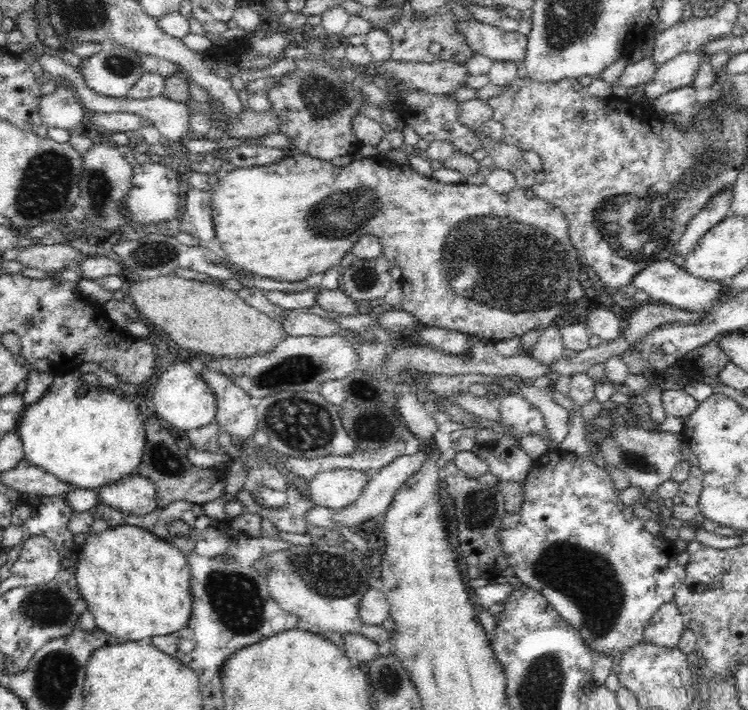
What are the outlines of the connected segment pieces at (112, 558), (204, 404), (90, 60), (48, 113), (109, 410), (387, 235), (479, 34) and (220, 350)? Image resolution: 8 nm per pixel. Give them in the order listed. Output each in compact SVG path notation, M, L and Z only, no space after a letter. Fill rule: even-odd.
M123 525L106 528L89 535L79 547L75 577L87 608L94 615L98 629L115 636L118 643L172 634L186 626L190 618L192 593L190 592L190 565L184 552L160 539L146 528Z
M178 362L166 368L166 372L158 378L152 396L155 414L168 427L191 431L206 426L215 420L217 400L212 389L200 374L195 374L189 362Z
M104 44L98 54L81 59L78 69L88 89L109 97L122 98L144 73L142 57L133 49Z
M70 86L56 88L56 90L40 98L38 104L40 117L50 128L76 128L86 121L86 108L76 92Z
M80 368L73 371L74 372L68 372L68 374L55 376L54 382L52 382L52 384L50 384L50 388L48 388L48 392L46 392L46 394L44 394L38 402L27 406L22 411L22 416L17 424L16 431L23 444L24 461L36 465L37 467L46 470L46 472L50 472L51 475L58 477L60 481L70 484L72 489L99 490L99 488L105 484L117 483L121 478L130 476L132 473L137 472L138 465L142 460L143 448L145 447L146 442L143 425L144 416L138 412L138 406L136 403L132 402L119 391L103 388L102 386L99 388L97 388L97 386L90 386L88 382L83 380L83 372Z
M291 151L276 164L264 167L232 168L212 187L211 206L215 237L220 241L221 253L227 255L227 259L234 267L275 281L301 282L310 276L327 272L330 268L341 265L341 260L352 251L355 242L358 242L362 236L378 237L383 247L383 256L389 260L392 267L399 267L403 272L400 284L405 293L401 310L417 318L420 325L430 326L430 328L446 328L446 330L454 330L493 341L508 340L515 336L521 337L530 330L544 332L564 311L578 301L582 302L589 295L583 290L582 282L579 282L582 263L578 261L577 251L570 243L570 234L567 231L569 222L561 208L538 198L532 190L523 188L516 188L502 194L494 192L486 184L474 185L467 182L446 184L431 176L421 175L407 163L394 163L380 154L370 158L348 159L342 167L336 167L331 162L314 158L306 153Z
M476 19L455 20L458 34L466 37L473 54L487 56L493 61L512 61L522 63L528 44L527 36L516 32L506 32L500 28Z
M172 275L170 277L156 276L156 278L139 282L132 281L128 290L128 296L132 298L132 305L136 311L142 314L149 325L164 330L168 344L174 344L182 350L190 350L197 355L249 357L272 350L287 337L287 334L282 331L282 324L258 312L256 308L246 304L236 291L233 292L226 287L202 284L199 281L185 280Z

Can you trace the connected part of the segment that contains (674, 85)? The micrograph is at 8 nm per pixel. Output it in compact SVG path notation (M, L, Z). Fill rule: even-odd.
M684 52L661 64L650 82L645 83L646 98L651 101L661 94L692 86L700 68L700 57L698 53Z

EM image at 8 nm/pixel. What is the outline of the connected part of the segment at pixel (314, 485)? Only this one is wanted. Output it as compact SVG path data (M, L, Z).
M347 469L319 472L309 479L309 499L316 506L325 506L333 511L352 504L366 488L370 476L364 471Z

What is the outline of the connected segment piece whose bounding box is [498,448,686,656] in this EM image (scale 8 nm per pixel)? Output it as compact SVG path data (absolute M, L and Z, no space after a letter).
M549 450L539 459L535 459L535 465L530 469L528 476L523 484L524 500L522 506L516 512L506 512L501 521L501 530L498 531L498 537L502 541L502 549L506 553L508 563L514 569L515 575L534 590L542 593L552 608L558 611L558 614L570 626L575 627L582 635L585 643L600 654L609 654L615 656L617 652L623 653L634 644L644 641L644 630L650 624L650 619L658 612L662 604L673 600L676 591L682 586L686 576L685 565L676 563L675 557L679 553L679 544L670 539L663 538L645 530L645 521L634 514L631 506L625 505L620 501L620 491L614 487L610 474L596 465L590 459L576 456L573 452L558 450Z

